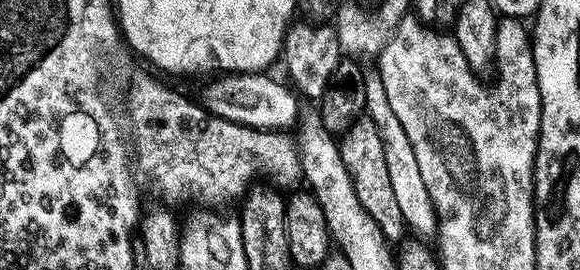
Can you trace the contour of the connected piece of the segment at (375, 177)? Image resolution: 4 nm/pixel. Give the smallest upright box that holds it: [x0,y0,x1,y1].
[339,114,405,242]

